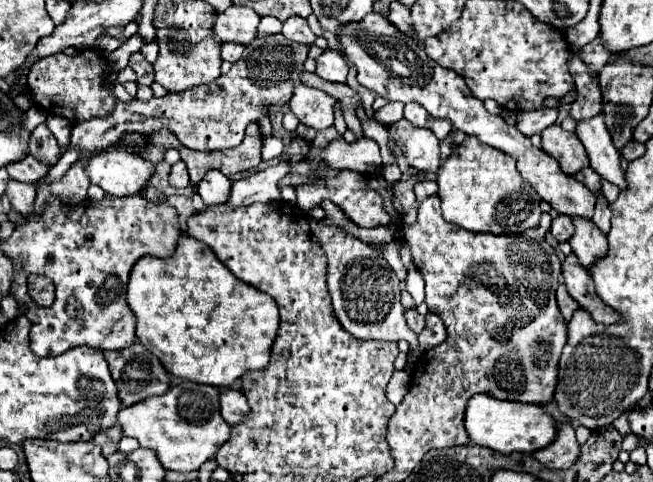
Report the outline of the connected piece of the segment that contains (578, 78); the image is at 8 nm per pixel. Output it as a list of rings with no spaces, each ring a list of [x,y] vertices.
[[[572,55],[568,59],[568,69],[570,69],[574,83],[576,83],[576,89],[578,89],[578,97],[570,109],[572,119],[582,121],[582,119],[594,117],[598,113],[598,109],[602,109],[602,97],[600,97],[598,83],[590,79],[588,69],[578,55]]]

